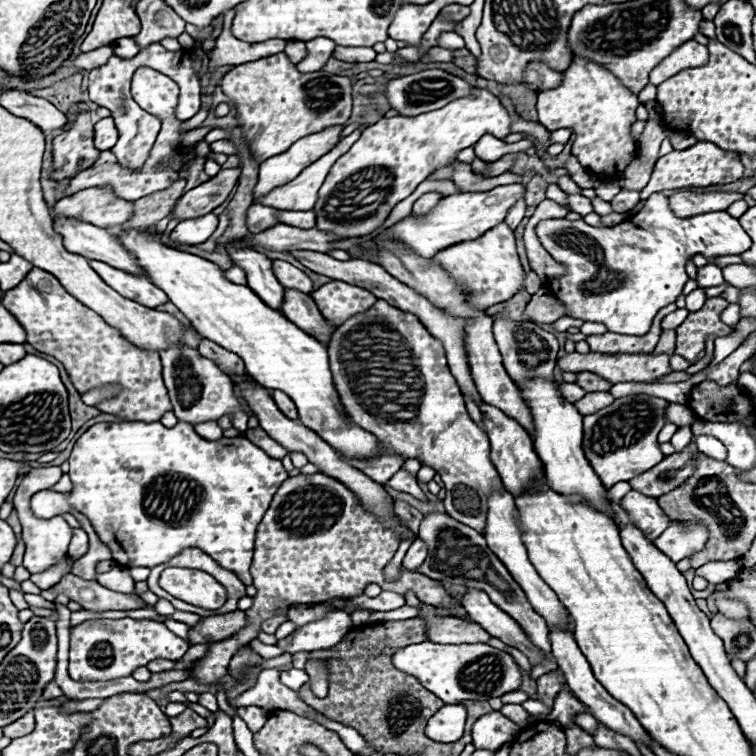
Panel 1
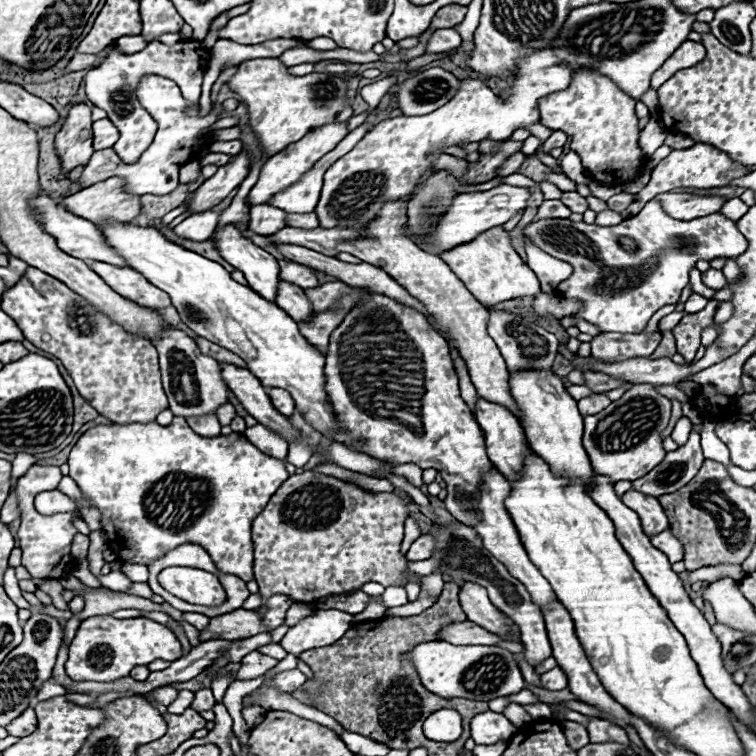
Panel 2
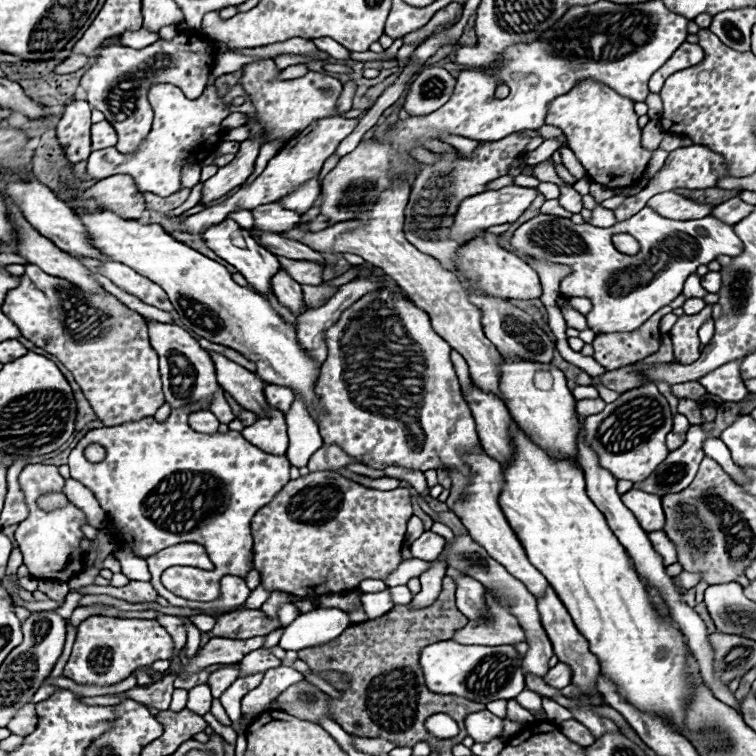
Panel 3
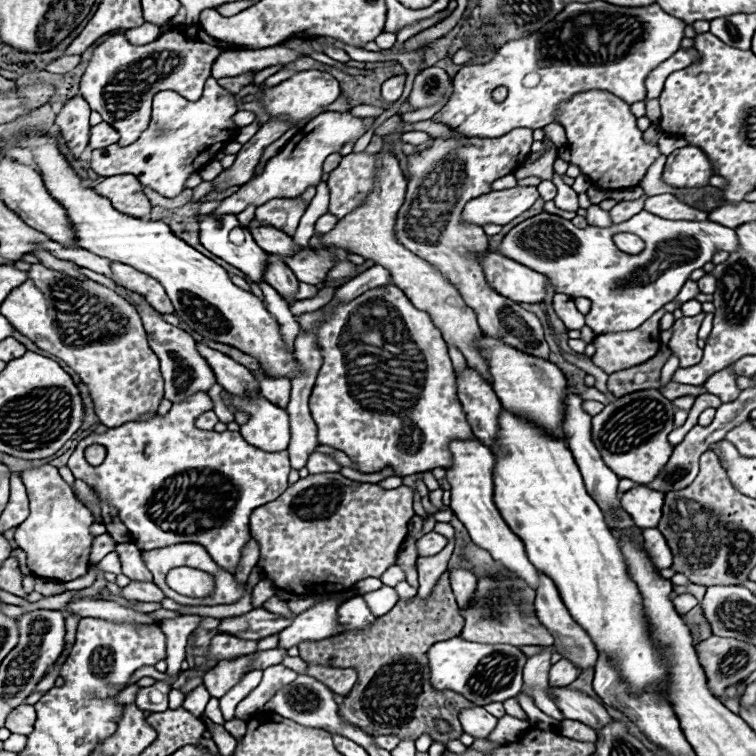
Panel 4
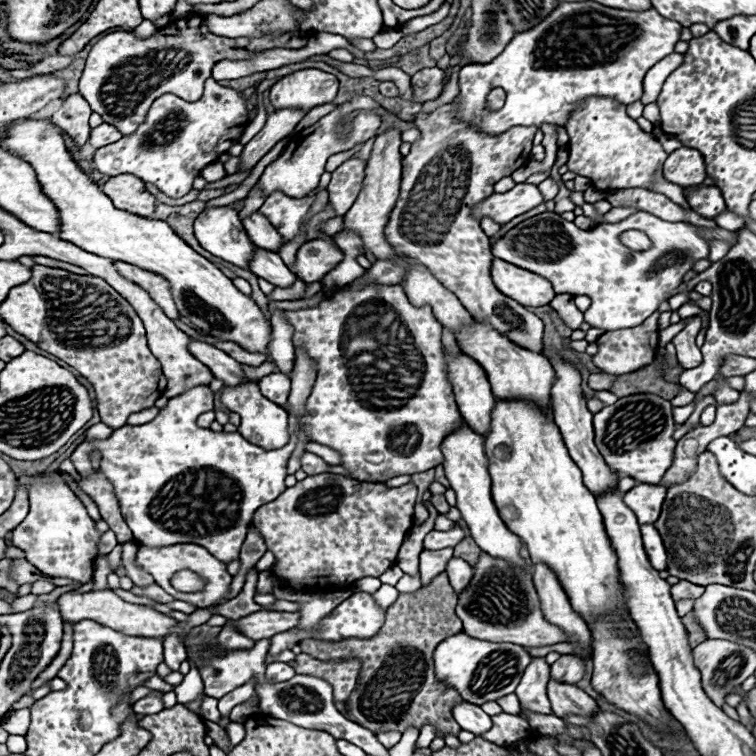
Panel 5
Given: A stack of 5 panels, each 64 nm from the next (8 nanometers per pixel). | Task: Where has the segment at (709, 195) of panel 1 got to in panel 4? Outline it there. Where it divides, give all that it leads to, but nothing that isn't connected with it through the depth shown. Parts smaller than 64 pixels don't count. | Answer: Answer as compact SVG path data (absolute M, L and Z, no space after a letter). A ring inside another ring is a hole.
M668 193L649 196L645 200L644 209L669 220L706 220L708 218L708 212L688 206L686 202Z

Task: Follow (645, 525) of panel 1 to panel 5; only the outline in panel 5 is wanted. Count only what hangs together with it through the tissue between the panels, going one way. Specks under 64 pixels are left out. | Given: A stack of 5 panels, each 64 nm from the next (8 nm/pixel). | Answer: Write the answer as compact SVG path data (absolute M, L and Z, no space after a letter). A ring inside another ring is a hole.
M638 484L624 494L624 504L636 514L638 524L654 524L660 516L660 508L666 496L666 488Z

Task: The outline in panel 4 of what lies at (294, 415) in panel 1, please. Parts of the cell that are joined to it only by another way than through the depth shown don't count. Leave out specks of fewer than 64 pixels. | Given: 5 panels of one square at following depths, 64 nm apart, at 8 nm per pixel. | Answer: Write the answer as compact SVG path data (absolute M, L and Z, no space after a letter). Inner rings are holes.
M264 378L264 380L260 380L260 394L266 400L270 400L272 404L286 408L290 402L290 380L286 380L286 378Z

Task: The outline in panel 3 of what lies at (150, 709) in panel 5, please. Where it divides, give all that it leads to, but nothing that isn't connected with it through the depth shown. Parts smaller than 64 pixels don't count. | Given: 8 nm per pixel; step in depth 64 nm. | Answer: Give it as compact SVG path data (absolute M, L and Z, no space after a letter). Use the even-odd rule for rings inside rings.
M160 614L158 618L156 618L164 628L166 628L166 632L170 632L170 636L174 636L174 646L176 646L176 652L174 652L174 658L172 658L172 664L176 664L176 662L180 662L180 658L178 658L178 652L184 648L184 644L186 644L186 630L184 630L184 624L176 618L176 616L170 616L170 614ZM166 676L164 680L148 686L148 688L130 688L126 692L122 692L126 698L132 698L148 708L158 708L158 710L166 710L170 706L170 700L172 700L172 692L174 692L174 676Z

